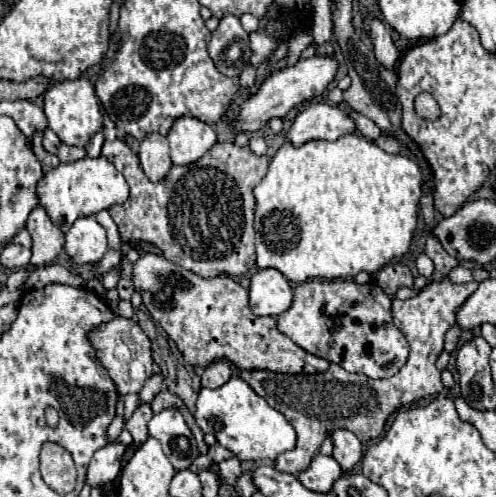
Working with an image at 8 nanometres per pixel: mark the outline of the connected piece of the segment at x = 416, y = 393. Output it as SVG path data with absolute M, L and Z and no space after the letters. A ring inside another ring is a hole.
M451 280L431 282L417 296L409 300L393 298L393 316L395 324L403 328L411 344L411 356L399 374L383 380L369 380L361 374L349 374L339 370L339 364L331 364L329 370L317 374L277 374L269 370L249 370L241 372L241 378L259 392L273 408L279 408L297 430L299 444L295 450L285 452L275 460L275 468L289 474L299 474L309 468L311 460L319 452L321 444L333 430L345 428L353 432L363 444L377 440L385 428L387 418L401 406L413 404L425 398L439 396L445 386L441 384L441 372L435 362L443 352L445 332L455 324L455 314L461 304L477 290L479 282L453 284ZM357 384L357 386L349 386Z

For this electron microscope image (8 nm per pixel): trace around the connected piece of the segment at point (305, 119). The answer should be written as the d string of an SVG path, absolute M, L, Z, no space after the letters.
M315 102L297 114L285 138L301 146L309 140L337 140L347 132L355 132L355 122L339 106Z

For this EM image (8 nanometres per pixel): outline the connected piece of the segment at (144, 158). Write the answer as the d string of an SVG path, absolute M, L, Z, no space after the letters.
M161 134L147 136L139 146L139 160L141 160L141 168L145 170L151 182L163 180L171 168L169 140Z

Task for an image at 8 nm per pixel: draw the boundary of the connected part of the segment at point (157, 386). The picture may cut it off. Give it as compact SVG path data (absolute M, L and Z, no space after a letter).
M155 374L151 376L151 380L147 380L147 384L143 386L143 390L139 392L139 402L151 402L155 398L155 394L165 386L165 376L163 374Z

